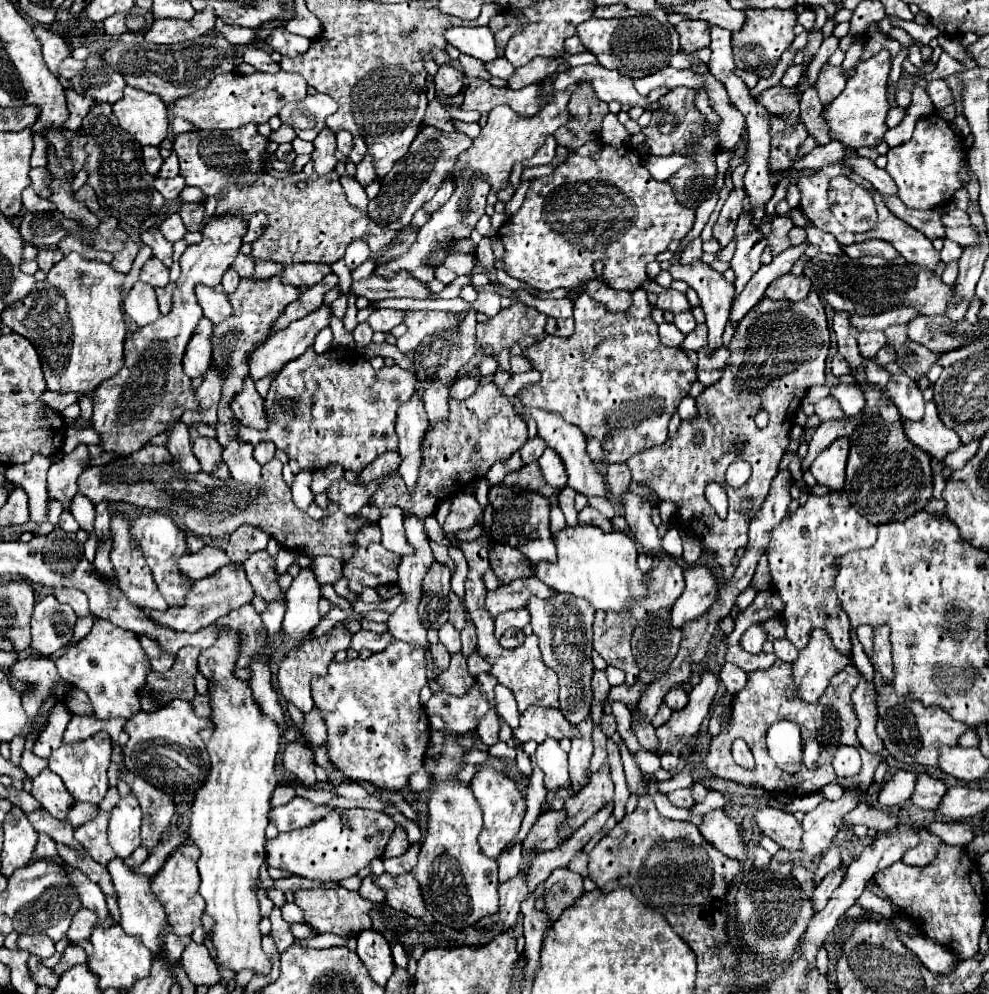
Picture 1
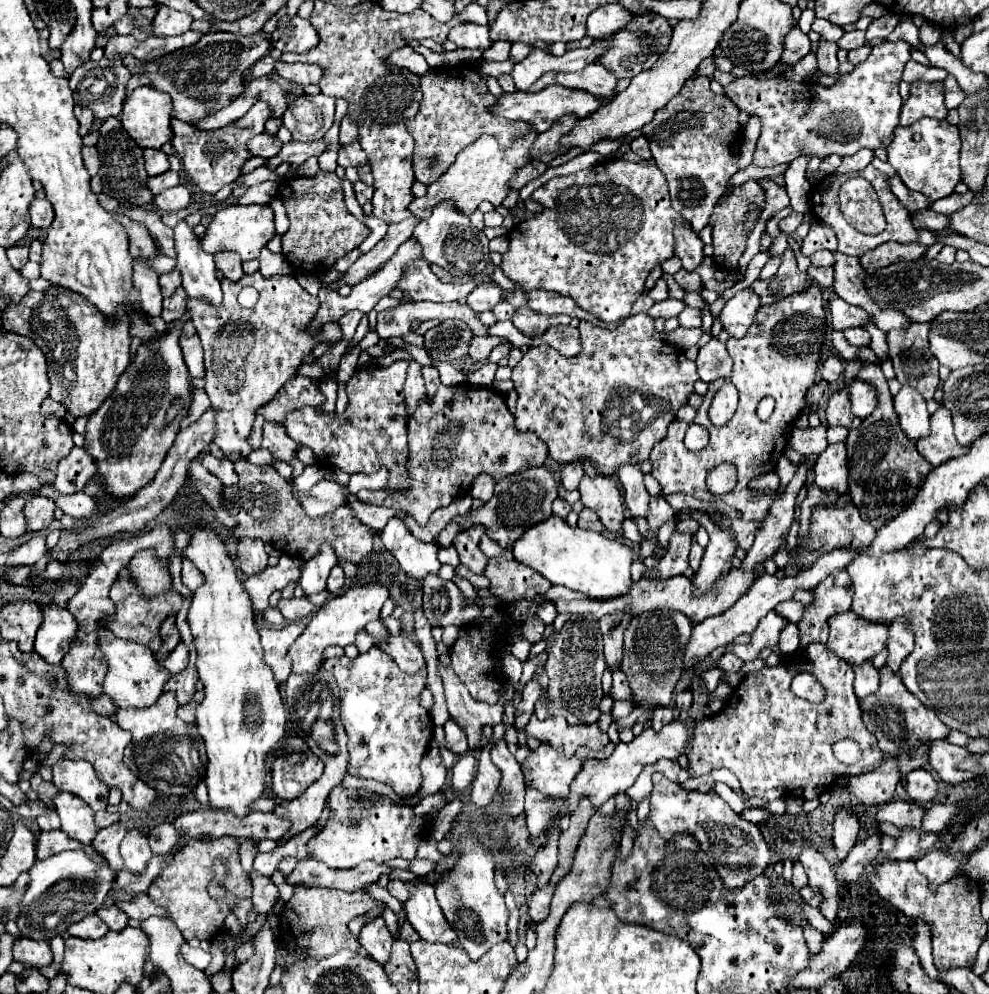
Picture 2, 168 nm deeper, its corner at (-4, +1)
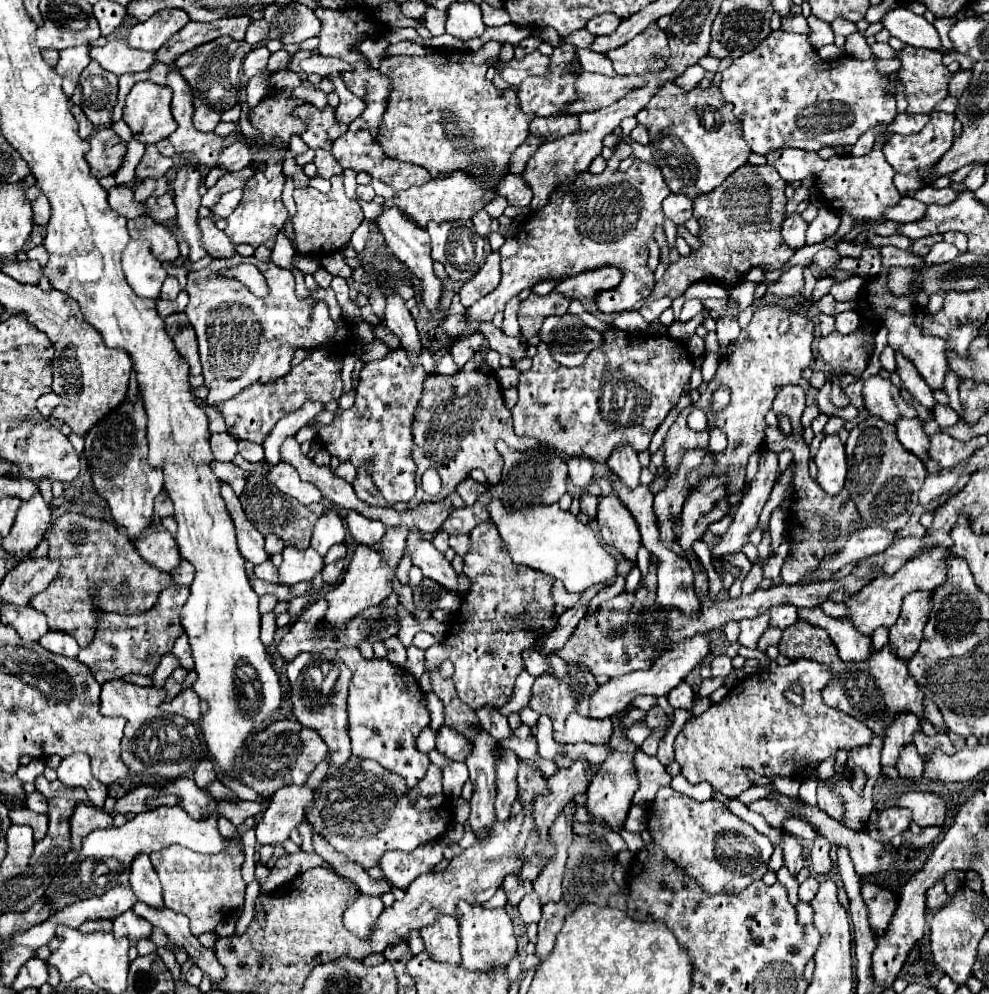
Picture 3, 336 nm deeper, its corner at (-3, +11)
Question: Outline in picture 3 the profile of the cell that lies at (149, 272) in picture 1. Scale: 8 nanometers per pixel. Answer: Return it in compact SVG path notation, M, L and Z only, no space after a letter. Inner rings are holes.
M166 277L162 289L160 289L160 297L158 299L168 299L168 301L174 301L180 293L180 287L178 287L178 281L174 277Z

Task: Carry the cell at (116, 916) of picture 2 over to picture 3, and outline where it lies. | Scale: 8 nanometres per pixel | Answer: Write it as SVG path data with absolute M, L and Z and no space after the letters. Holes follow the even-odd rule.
M126 911L114 919L114 937L128 937L132 943L138 943L140 939L152 937L152 925L138 917L134 911Z

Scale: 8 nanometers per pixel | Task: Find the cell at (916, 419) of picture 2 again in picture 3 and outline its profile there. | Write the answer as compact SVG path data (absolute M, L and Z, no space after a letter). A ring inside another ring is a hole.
M900 419L896 423L898 441L906 451L914 453L928 469L928 473L938 473L940 465L928 455L928 435L924 433L924 423L920 419Z

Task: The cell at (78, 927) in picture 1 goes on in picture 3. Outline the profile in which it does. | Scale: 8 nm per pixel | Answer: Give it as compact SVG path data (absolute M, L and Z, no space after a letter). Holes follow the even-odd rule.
M86 921L86 925L80 925L82 933L92 933L92 931L112 931L112 921Z

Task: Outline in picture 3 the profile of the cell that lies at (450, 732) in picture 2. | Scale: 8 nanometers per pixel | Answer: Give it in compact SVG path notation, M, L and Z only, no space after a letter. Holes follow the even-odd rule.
M446 725L438 731L436 749L450 761L466 761L466 757L470 755L470 743L460 733L454 733L454 729Z

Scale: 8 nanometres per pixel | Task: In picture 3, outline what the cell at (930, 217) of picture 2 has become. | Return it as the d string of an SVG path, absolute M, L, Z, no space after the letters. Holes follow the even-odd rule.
M902 197L898 205L892 209L886 209L886 219L894 223L910 223L922 219L926 213L926 205L914 197Z

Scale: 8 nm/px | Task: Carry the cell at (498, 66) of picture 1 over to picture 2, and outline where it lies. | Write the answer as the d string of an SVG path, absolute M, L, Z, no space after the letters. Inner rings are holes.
M515 43L515 45L511 47L511 55L509 55L509 59L511 59L513 63L519 63L521 59L525 59L525 57L529 55L529 51L531 51L529 45L525 45L525 43Z

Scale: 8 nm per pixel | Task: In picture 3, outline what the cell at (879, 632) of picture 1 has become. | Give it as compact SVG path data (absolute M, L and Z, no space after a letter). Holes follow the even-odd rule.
M916 591L916 593L906 595L902 601L902 613L898 621L890 627L890 643L896 645L898 657L908 661L918 651L918 645L922 641L922 629L926 625L926 617L930 617L930 591Z

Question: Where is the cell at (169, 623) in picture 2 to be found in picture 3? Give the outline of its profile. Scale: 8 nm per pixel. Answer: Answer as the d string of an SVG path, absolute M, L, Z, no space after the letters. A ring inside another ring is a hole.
M171 586L162 591L158 601L154 603L154 609L142 615L130 615L130 617L116 615L116 613L100 615L96 637L88 647L80 649L78 661L84 663L92 671L98 683L106 683L106 681L112 681L130 673L138 673L138 675L154 673L154 669L160 663L160 657L164 653L170 653L174 641L178 639L178 635L182 635L180 611L189 593L188 586Z

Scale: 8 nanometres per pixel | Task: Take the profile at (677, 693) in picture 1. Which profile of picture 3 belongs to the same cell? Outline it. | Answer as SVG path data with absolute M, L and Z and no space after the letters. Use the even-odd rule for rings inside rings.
M682 681L678 687L674 687L668 693L668 703L674 709L686 709L686 711L690 711L692 705L694 705L694 691L692 691L692 687L686 681Z

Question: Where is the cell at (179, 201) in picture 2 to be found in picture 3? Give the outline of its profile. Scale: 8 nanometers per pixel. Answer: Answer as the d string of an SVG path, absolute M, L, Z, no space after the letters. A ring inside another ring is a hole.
M166 193L166 195L162 195L162 197L150 197L150 199L146 201L146 207L148 207L150 219L154 219L154 221L158 221L158 223L164 223L164 221L176 217L174 199L172 199L170 193Z

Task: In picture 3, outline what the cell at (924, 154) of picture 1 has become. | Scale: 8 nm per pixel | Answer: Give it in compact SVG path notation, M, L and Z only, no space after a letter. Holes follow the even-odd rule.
M932 113L928 125L920 133L914 133L914 135L894 133L894 135L890 135L888 143L884 145L884 155L896 173L908 173L912 169L928 173L936 167L938 159L952 147L952 139L954 139L954 115Z

